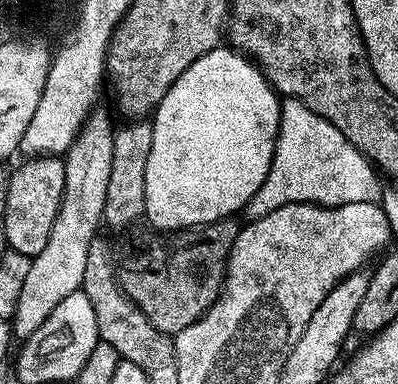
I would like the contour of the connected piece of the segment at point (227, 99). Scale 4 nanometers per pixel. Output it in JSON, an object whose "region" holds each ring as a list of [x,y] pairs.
{"region":[[[219,45],[213,51],[209,51],[199,61],[195,61],[183,72],[171,85],[171,89],[163,97],[163,101],[157,107],[152,116],[151,124],[154,131],[154,141],[151,143],[150,156],[147,158],[146,167],[146,205],[144,218],[149,219],[153,226],[152,230],[157,233],[172,233],[190,227],[204,227],[207,223],[214,223],[217,219],[227,219],[236,216],[238,212],[248,203],[250,197],[256,193],[263,185],[263,181],[269,172],[269,166],[273,160],[273,150],[277,144],[277,131],[281,127],[281,104],[276,91],[271,84],[265,80],[265,74],[261,72],[260,67],[253,62],[247,55],[241,54],[241,61],[235,67],[235,49],[227,45]]]}

